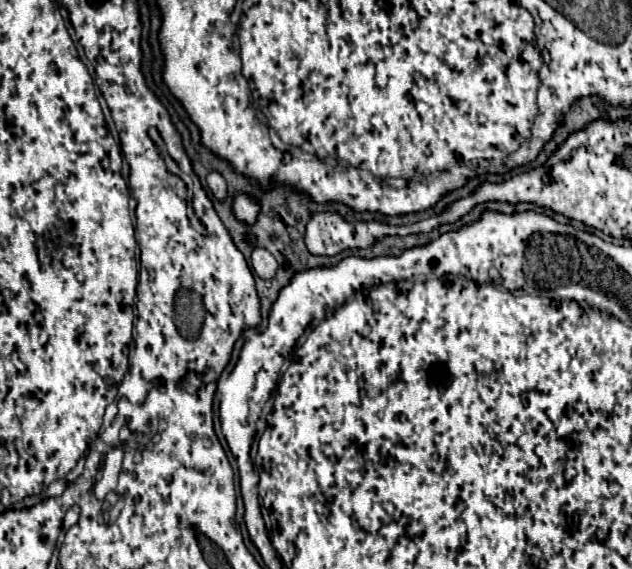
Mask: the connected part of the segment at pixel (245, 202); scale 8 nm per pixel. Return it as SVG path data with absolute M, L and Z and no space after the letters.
M239 195L239 199L235 197L233 209L235 209L237 219L243 221L245 225L253 225L257 219L257 213L259 213L259 205L251 199L245 199L245 195Z

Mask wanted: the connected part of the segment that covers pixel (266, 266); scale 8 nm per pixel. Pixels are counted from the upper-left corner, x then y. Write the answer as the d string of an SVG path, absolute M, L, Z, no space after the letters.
M255 247L250 258L253 271L261 277L261 279L273 279L275 271L277 271L277 261L271 253L265 253L263 248Z

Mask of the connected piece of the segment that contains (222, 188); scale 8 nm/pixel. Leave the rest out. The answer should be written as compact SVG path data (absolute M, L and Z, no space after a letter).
M215 171L209 173L207 185L209 185L211 193L213 193L219 201L225 201L225 197L227 197L227 185L225 185L225 179L223 179L219 173L215 173Z

